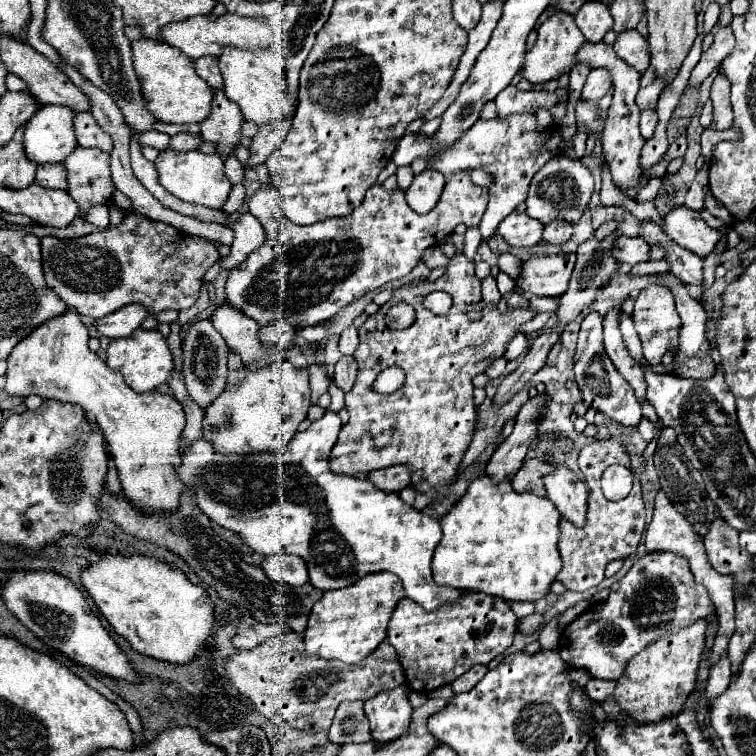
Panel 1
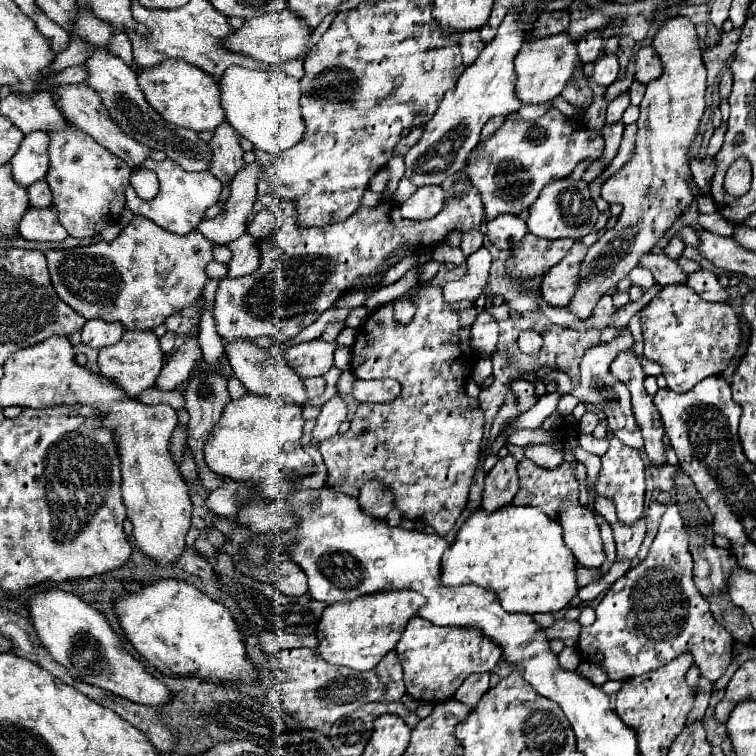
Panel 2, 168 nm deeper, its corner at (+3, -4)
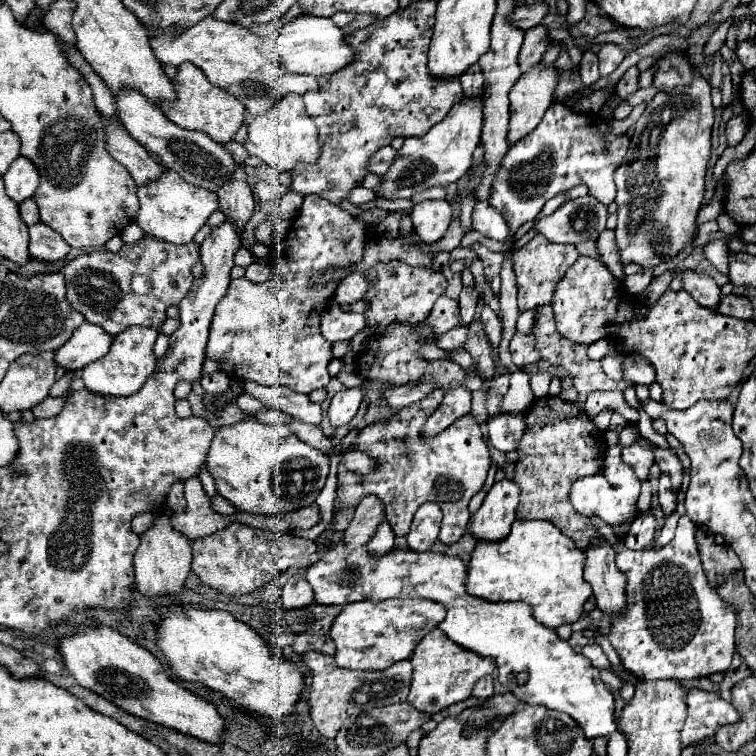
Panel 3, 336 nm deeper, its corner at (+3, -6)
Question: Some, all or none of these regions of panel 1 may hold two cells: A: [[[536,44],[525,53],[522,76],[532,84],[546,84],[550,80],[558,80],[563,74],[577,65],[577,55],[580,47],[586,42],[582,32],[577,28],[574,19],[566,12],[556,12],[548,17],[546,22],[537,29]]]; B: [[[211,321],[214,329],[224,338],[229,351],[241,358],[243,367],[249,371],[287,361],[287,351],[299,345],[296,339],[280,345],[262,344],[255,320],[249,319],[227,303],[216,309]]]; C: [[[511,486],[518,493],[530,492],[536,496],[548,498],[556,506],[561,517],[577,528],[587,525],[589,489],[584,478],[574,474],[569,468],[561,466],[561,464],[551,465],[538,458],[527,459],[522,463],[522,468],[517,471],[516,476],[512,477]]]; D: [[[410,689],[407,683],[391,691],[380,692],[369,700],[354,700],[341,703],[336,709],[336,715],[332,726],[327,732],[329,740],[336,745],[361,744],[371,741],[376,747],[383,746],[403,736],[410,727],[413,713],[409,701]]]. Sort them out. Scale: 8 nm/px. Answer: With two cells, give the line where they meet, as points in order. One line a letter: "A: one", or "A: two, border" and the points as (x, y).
A: one
B: one
C: two, border (553, 465), (554, 469), (542, 480), (546, 492), (545, 496)
D: two, border (365, 701), (363, 709), (368, 722), (371, 740)

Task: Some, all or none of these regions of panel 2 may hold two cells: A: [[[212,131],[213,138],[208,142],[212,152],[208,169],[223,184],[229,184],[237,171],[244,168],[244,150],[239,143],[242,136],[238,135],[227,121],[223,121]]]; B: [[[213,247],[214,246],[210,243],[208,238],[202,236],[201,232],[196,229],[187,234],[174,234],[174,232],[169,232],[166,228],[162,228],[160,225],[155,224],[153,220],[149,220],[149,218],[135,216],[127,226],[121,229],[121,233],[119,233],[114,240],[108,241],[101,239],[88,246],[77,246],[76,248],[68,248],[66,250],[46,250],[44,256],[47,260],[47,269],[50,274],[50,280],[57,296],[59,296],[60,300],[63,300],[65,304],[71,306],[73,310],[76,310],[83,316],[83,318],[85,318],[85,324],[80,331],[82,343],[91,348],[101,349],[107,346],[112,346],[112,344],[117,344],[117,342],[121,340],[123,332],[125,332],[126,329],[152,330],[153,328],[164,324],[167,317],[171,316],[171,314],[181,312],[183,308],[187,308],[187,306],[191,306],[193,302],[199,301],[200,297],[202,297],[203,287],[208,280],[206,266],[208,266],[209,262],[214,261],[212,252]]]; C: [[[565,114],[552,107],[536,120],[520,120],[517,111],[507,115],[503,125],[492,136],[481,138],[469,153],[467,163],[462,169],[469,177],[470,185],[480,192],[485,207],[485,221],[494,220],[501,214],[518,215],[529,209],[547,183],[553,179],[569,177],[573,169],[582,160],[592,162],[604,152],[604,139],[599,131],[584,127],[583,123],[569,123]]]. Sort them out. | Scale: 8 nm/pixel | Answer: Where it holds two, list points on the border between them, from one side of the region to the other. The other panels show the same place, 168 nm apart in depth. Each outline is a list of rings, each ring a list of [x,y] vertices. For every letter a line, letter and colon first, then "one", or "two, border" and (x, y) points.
A: one
B: two, border (85, 321), (94, 318), (105, 321), (117, 321), (126, 328)
C: one

